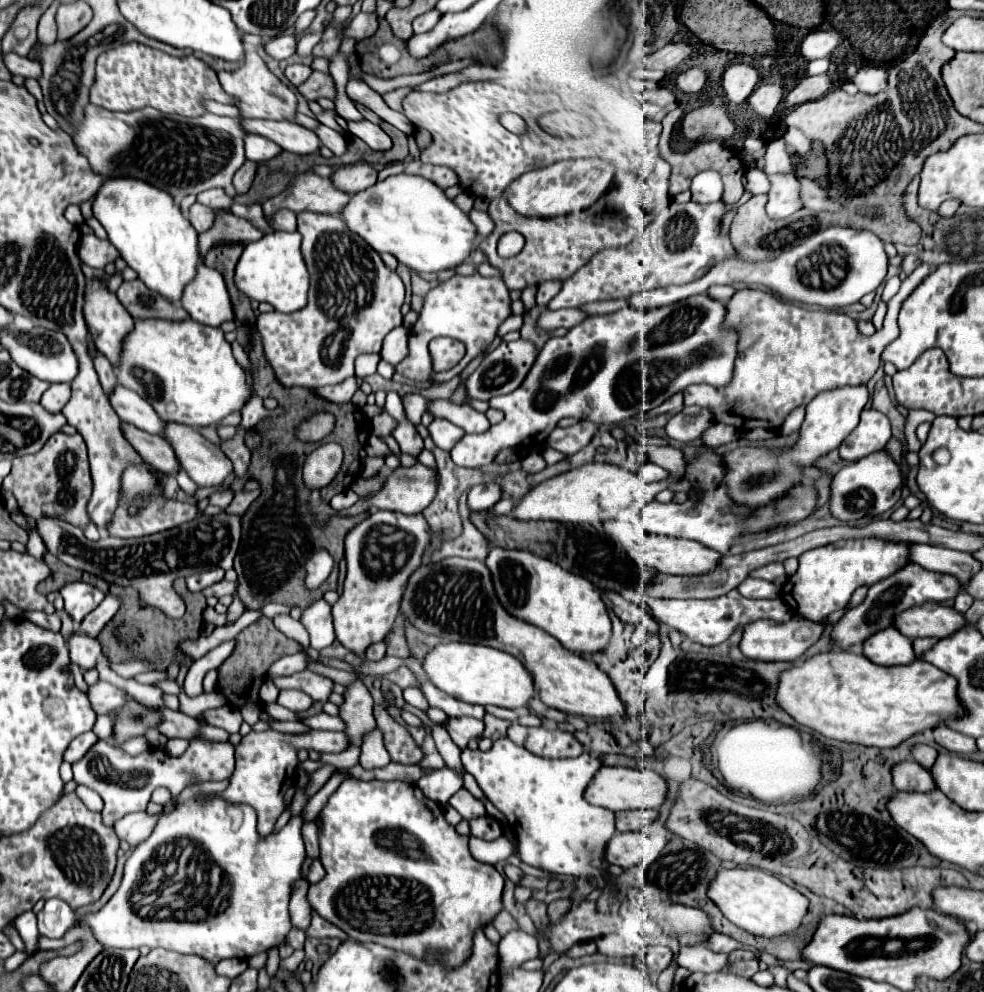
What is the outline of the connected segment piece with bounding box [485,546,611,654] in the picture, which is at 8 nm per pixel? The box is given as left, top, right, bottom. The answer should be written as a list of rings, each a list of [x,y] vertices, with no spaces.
[[[491,548],[485,560],[497,600],[515,618],[555,636],[571,652],[599,652],[611,640],[611,620],[597,586],[573,576],[559,564],[523,550]]]

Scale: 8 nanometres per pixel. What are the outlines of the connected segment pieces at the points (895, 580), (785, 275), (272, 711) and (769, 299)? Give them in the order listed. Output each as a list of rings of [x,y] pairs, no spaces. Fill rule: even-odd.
[[[909,564],[909,568],[903,568],[895,572],[895,576],[889,576],[887,580],[875,584],[869,588],[867,598],[857,606],[845,612],[845,616],[833,626],[831,630],[831,642],[833,648],[837,650],[857,650],[869,636],[877,634],[883,628],[893,626],[895,616],[905,612],[907,608],[921,606],[925,602],[943,602],[949,598],[955,598],[959,590],[959,582],[955,576],[949,574],[939,574],[939,572],[929,572],[921,568],[919,564]]]
[[[831,226],[823,232],[817,232],[813,236],[809,236],[803,244],[783,252],[781,256],[777,256],[775,260],[765,260],[765,262],[745,262],[739,258],[727,258],[721,260],[719,264],[715,264],[703,278],[691,282],[691,284],[683,284],[683,286],[665,286],[659,290],[651,290],[651,292],[639,292],[633,298],[629,298],[633,308],[657,308],[657,306],[667,306],[671,302],[679,302],[685,300],[687,296],[697,296],[697,294],[705,294],[707,288],[715,286],[715,284],[733,284],[733,282],[747,282],[747,284],[763,284],[767,288],[771,288],[773,292],[781,294],[785,300],[797,300],[803,304],[813,304],[813,306],[821,306],[821,308],[845,308],[851,306],[855,302],[859,302],[865,294],[877,290],[877,286],[885,280],[887,276],[887,254],[883,248],[883,242],[869,230],[855,230],[855,228],[843,228],[843,226]]]
[[[270,703],[265,706],[265,711],[276,720],[300,721],[295,712],[292,712],[277,703]]]
[[[921,264],[903,280],[899,292],[887,304],[883,330],[879,330],[873,336],[859,334],[857,322],[849,314],[801,308],[801,306],[795,306],[795,304],[781,300],[777,294],[767,292],[767,290],[755,290],[755,288],[737,290],[729,298],[729,302],[725,304],[727,314],[723,320],[725,328],[735,330],[737,338],[739,338],[737,340],[737,364],[735,364],[733,382],[727,384],[727,388],[717,388],[717,390],[713,386],[689,386],[689,388],[685,388],[683,390],[685,406],[689,406],[689,404],[707,406],[717,416],[717,422],[731,424],[739,432],[751,430],[757,426],[767,428],[767,430],[779,430],[781,422],[785,420],[785,416],[795,406],[809,404],[817,394],[821,394],[825,390],[843,388],[843,386],[865,384],[875,374],[875,370],[879,368],[881,352],[885,350],[885,346],[891,344],[899,336],[898,314],[903,302],[929,276],[929,272],[931,272],[931,268],[927,264]]]

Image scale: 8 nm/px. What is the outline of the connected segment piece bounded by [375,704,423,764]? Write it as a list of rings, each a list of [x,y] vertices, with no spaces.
[[[375,706],[375,720],[377,726],[383,730],[385,736],[385,746],[391,754],[393,762],[401,762],[401,764],[417,764],[421,760],[421,748],[413,742],[413,738],[409,736],[409,732],[397,724],[385,710],[385,706]]]

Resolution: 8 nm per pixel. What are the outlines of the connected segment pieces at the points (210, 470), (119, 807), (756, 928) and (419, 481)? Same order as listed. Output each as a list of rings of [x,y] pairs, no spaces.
[[[167,424],[167,440],[175,448],[183,470],[199,486],[217,486],[233,472],[233,464],[223,450],[203,438],[195,428]]]
[[[193,738],[189,748],[181,756],[171,756],[163,748],[153,748],[137,756],[123,754],[115,750],[105,740],[99,740],[83,760],[73,764],[73,778],[77,784],[85,784],[93,788],[105,802],[103,820],[105,824],[113,826],[113,822],[133,810],[145,810],[149,798],[155,788],[167,788],[171,796],[179,796],[179,792],[187,786],[187,778],[201,778],[201,780],[225,780],[233,774],[235,758],[233,758],[233,744],[225,742],[209,742]]]
[[[755,868],[721,870],[711,882],[709,894],[727,920],[763,938],[777,938],[777,936],[795,932],[809,910],[809,900],[799,890],[787,886],[777,876],[763,870],[755,870]]]
[[[417,462],[411,468],[393,470],[391,476],[387,478],[387,488],[383,488],[383,492],[379,492],[379,496],[373,496],[369,500],[358,500],[356,504],[346,510],[349,512],[349,516],[359,515],[371,507],[379,508],[379,510],[393,510],[393,512],[401,512],[401,514],[421,514],[435,500],[437,488],[439,488],[437,470]]]

